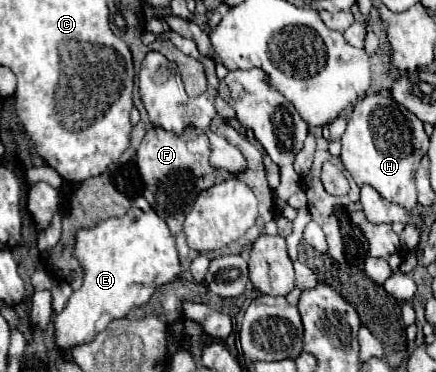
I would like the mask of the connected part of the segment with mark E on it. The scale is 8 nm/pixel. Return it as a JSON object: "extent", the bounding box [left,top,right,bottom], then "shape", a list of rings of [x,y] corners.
{"extent":[55,208,181,352],"shape":[[[131,208],[121,218],[103,220],[93,228],[79,228],[75,232],[73,258],[79,260],[85,282],[73,292],[65,310],[55,316],[55,344],[65,352],[75,344],[93,340],[111,320],[125,318],[129,310],[147,304],[157,286],[181,276],[175,236],[155,210]]]}

